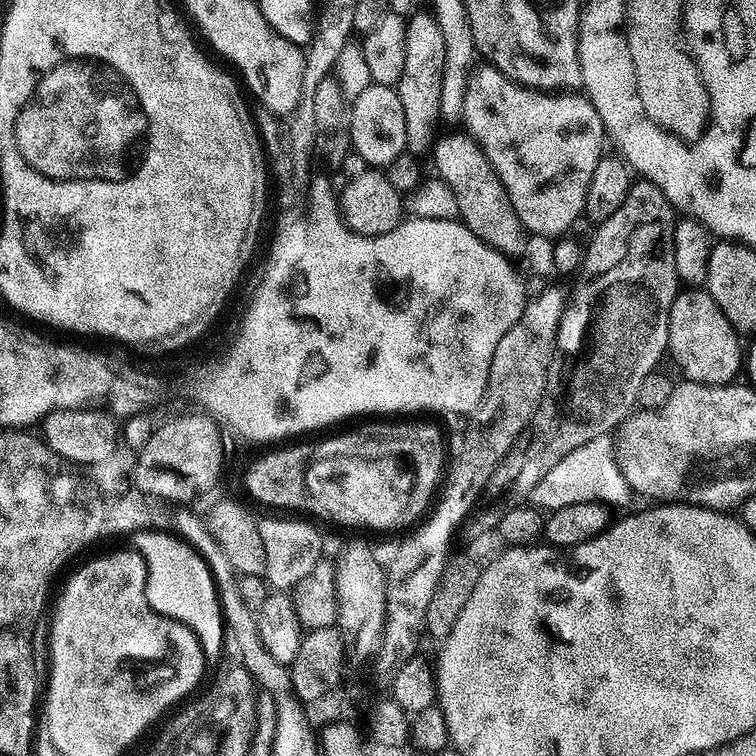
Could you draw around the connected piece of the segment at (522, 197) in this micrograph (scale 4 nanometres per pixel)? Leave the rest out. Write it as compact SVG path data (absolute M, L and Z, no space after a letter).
M487 62L481 65L481 68L473 67L468 74L463 127L468 127L465 128L467 135L486 154L490 166L494 166L502 186L506 186L514 214L518 214L525 229L533 237L563 237L567 233L564 231L576 219L581 219L586 202L586 186L590 186L590 174L594 174L594 166L598 166L601 156L606 152L606 137L598 110L594 110L583 94L572 90L528 88L525 84L515 84L509 76Z

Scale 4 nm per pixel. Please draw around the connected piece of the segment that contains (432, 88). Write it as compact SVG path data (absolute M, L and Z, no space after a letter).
M419 10L411 17L407 17L406 23L406 62L402 65L402 78L395 84L398 98L402 98L402 114L406 114L406 149L413 156L420 158L431 153L434 141L437 139L436 124L441 123L440 103L442 102L442 70L446 62L446 42L442 42L442 34L438 30L436 21L427 11Z

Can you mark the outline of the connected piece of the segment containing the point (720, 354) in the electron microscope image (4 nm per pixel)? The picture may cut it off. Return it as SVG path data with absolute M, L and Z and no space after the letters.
M707 290L677 291L668 319L668 352L670 360L680 367L684 380L699 384L731 384L742 372L741 333L722 314L718 302Z

